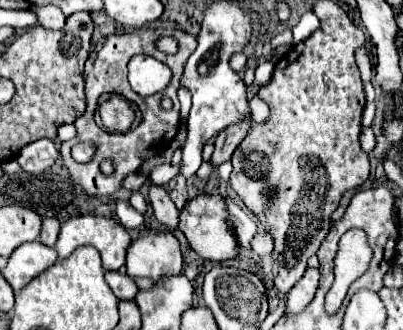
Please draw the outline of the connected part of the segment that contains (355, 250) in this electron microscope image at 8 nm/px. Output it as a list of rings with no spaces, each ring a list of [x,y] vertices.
[[[351,229],[345,232],[339,240],[339,250],[335,256],[335,282],[325,298],[325,312],[337,314],[347,288],[355,282],[371,260],[371,248],[365,232],[361,229]]]

